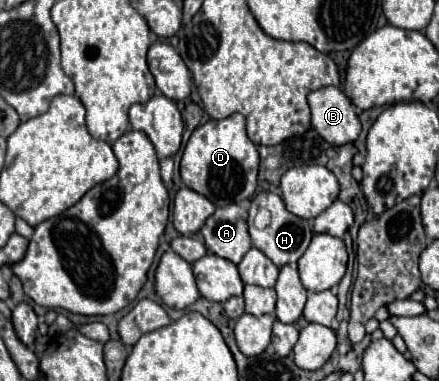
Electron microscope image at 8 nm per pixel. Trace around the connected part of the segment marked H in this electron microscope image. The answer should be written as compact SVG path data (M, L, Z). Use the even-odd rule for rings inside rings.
M262 191L258 193L254 199L252 199L252 207L250 207L250 217L248 217L248 225L250 225L250 237L252 237L252 243L254 247L258 247L268 259L272 259L274 265L282 267L282 265L288 265L288 263L296 263L306 247L310 245L310 239L312 239L312 221L306 221L302 217L296 217L292 215L286 207L284 207L284 201L276 195L276 193L270 193L270 191ZM260 207L266 207L270 209L272 213L272 223L266 227L266 229L256 229L252 225L254 221L254 215Z

